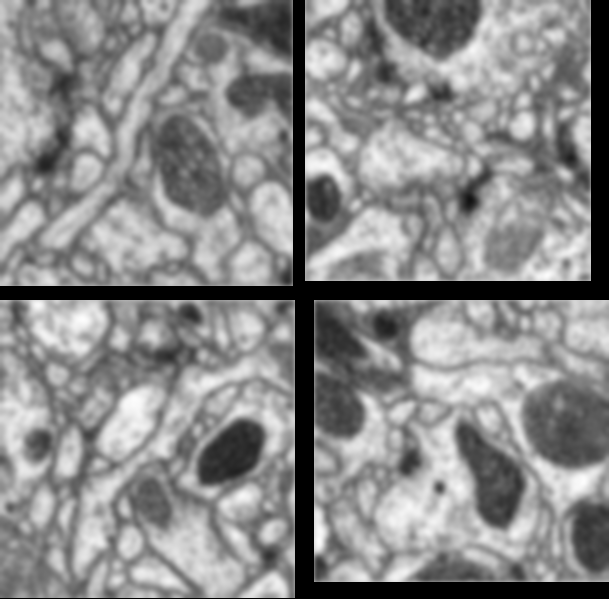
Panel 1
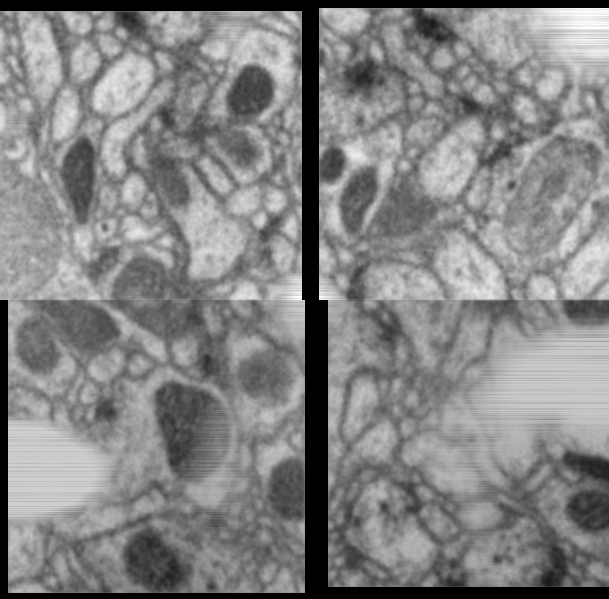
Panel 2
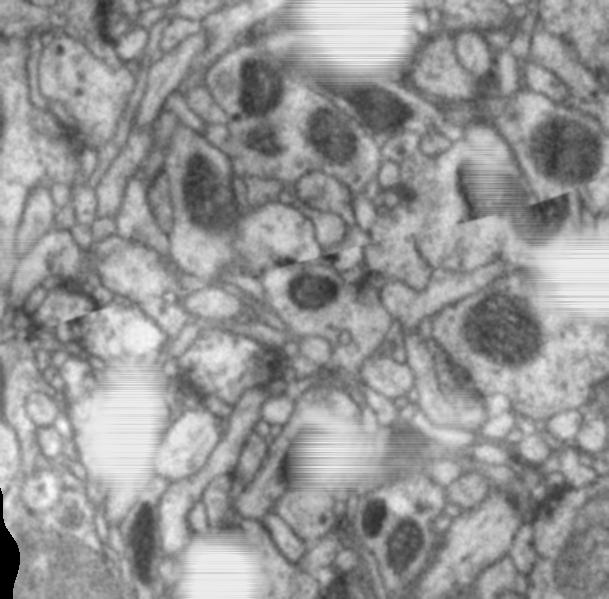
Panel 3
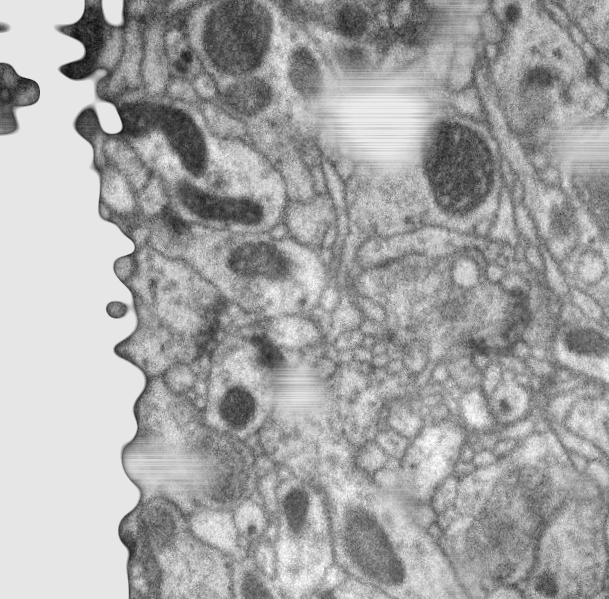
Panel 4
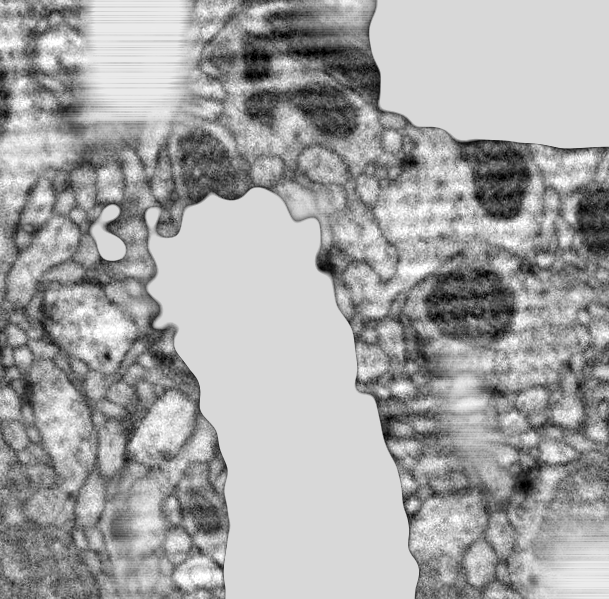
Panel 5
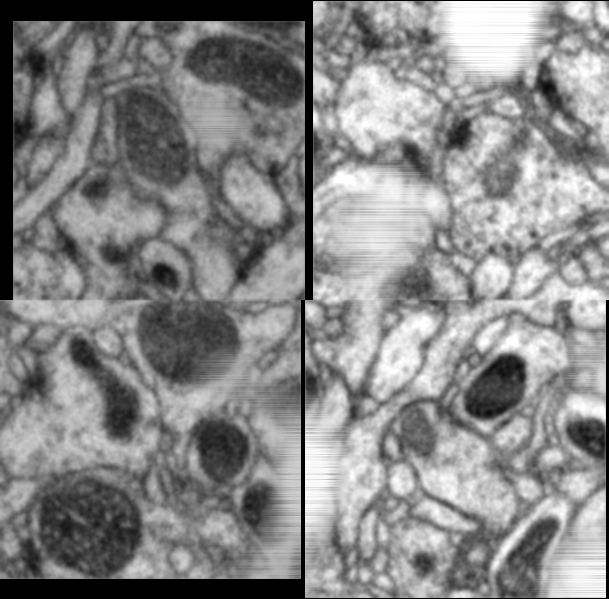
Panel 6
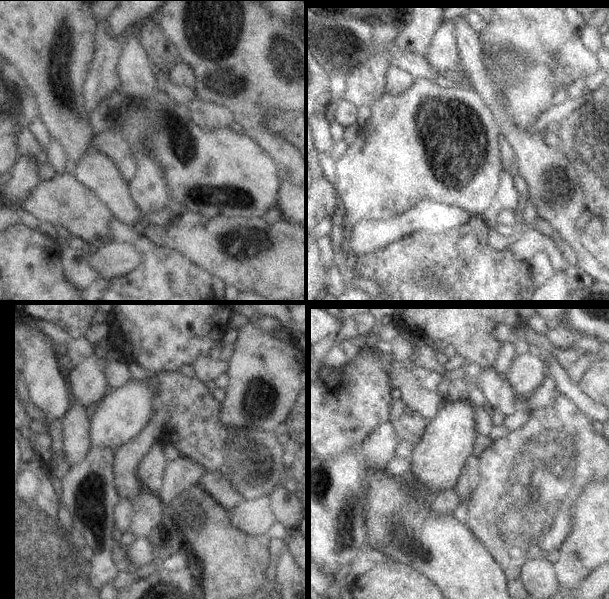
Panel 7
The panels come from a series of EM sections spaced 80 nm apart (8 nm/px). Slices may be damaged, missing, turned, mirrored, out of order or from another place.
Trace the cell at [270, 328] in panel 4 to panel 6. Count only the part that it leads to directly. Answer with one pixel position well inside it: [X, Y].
[589, 307]

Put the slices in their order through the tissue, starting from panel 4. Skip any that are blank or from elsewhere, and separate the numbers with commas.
4, 7, 2, 3, 5, 1, 6

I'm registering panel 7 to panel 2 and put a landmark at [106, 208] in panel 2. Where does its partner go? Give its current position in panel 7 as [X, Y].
[124, 534]

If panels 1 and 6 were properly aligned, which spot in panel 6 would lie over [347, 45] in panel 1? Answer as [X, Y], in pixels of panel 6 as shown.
[5, 570]

